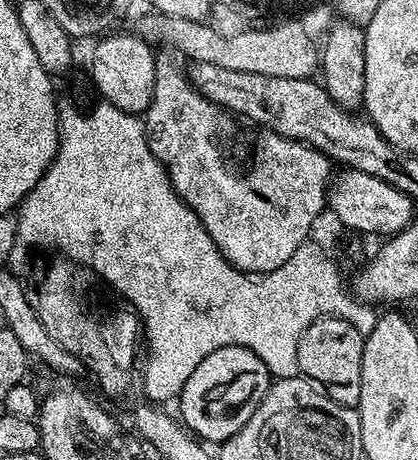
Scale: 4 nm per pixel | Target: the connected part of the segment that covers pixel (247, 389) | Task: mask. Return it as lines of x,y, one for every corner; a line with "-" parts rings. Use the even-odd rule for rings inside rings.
243,346
216,348
208,356
204,356
200,364
196,364
192,376
188,376
182,393
176,399
180,421
203,443
226,442
232,436
236,436
236,432
240,432
244,424
248,424
260,400
264,400
271,381
270,370
264,364
264,360
256,356
256,352

